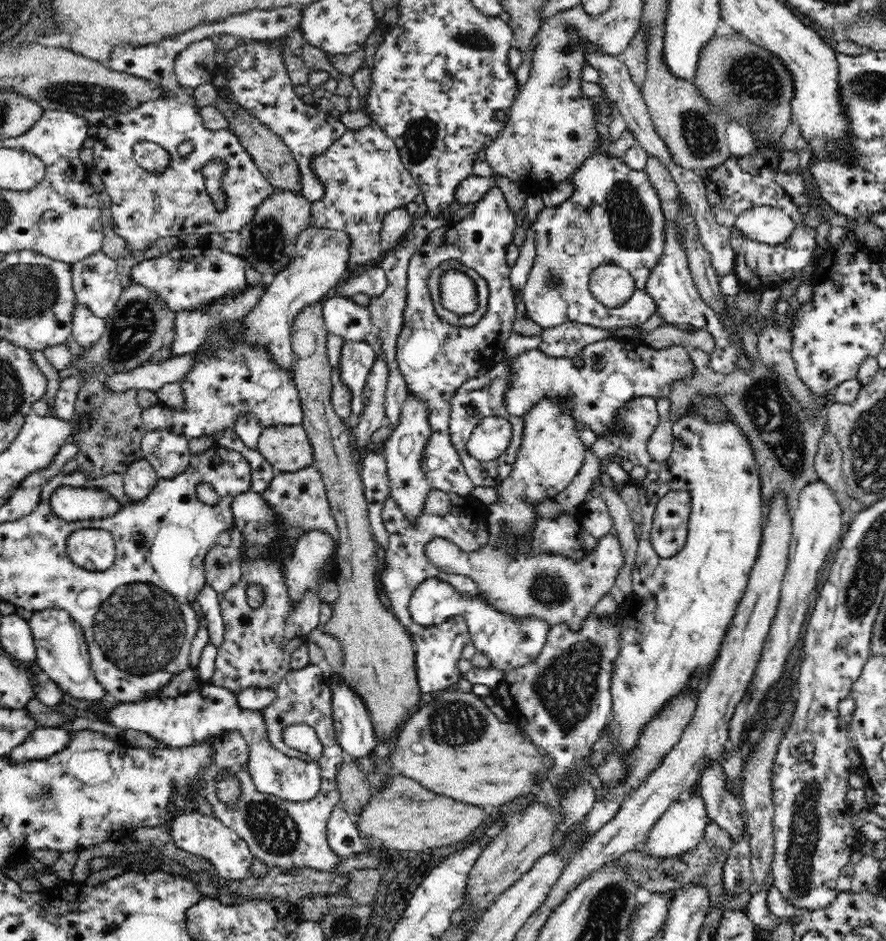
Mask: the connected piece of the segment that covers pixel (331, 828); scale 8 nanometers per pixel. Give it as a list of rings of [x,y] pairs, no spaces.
[[[334,806],[327,822],[328,845],[340,858],[350,858],[369,849],[352,815]]]

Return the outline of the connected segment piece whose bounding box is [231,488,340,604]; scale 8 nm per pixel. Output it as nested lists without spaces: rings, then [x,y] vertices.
[[[251,488],[236,496],[231,509],[235,526],[242,534],[240,560],[248,559],[248,562],[251,562],[252,559],[280,559],[280,570],[284,571],[284,582],[293,602],[300,602],[306,592],[312,591],[323,602],[334,604],[340,596],[340,589],[330,568],[327,568],[327,560],[334,558],[337,550],[330,533],[324,532],[323,529],[309,529],[291,542],[286,530],[279,524],[274,508],[264,501],[261,493],[254,492]]]

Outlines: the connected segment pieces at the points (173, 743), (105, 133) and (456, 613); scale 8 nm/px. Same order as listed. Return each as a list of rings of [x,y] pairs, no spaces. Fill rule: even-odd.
[[[210,682],[198,684],[192,692],[174,698],[163,697],[143,703],[118,704],[96,720],[112,724],[124,731],[132,729],[146,733],[167,746],[178,748],[204,742],[224,731],[238,731],[248,744],[248,771],[258,791],[290,802],[310,800],[320,792],[322,777],[318,763],[300,760],[296,756],[286,756],[280,750],[272,748],[262,712],[240,709],[234,691],[214,686]]]
[[[285,5],[282,8],[254,9],[234,14],[234,16],[228,16],[227,20],[220,23],[214,22],[199,25],[182,32],[182,34],[162,38],[162,40],[154,42],[154,44],[116,44],[116,48],[112,48],[112,54],[108,56],[107,63],[110,69],[156,83],[156,86],[160,87],[161,90],[161,94],[156,100],[142,102],[138,108],[134,108],[130,112],[108,116],[108,118],[96,123],[98,125],[98,133],[94,136],[95,143],[92,148],[92,170],[95,170],[100,175],[105,184],[105,190],[111,198],[110,210],[114,221],[114,231],[128,243],[130,251],[141,252],[150,247],[159,238],[167,236],[178,237],[181,234],[208,235],[212,234],[212,232],[226,234],[236,232],[239,234],[246,225],[252,222],[254,214],[256,214],[263,200],[266,200],[274,192],[274,187],[259,171],[253,158],[240,144],[239,137],[230,128],[208,129],[204,126],[203,118],[199,113],[199,108],[192,92],[180,85],[177,76],[174,74],[174,62],[176,56],[184,48],[188,48],[188,44],[202,39],[215,39],[219,35],[234,35],[245,40],[256,41],[272,41],[276,38],[286,38],[293,30],[300,29],[300,18],[302,18],[302,7],[300,6]],[[144,140],[155,142],[169,152],[171,163],[164,172],[152,173],[145,171],[144,168],[132,160],[131,149],[134,144]],[[184,140],[191,140],[195,149],[185,159],[182,159],[178,155],[177,148]],[[216,159],[224,159],[226,165],[228,165],[226,174],[222,176],[221,189],[225,194],[225,207],[221,211],[216,209],[210,193],[206,190],[205,178],[202,172],[204,164]]]
[[[426,579],[416,587],[410,598],[409,611],[411,618],[422,625],[438,625],[454,618],[465,620],[471,643],[490,658],[490,666],[501,670],[504,675],[515,668],[526,666],[530,658],[537,657],[544,648],[548,630],[552,627],[542,619],[516,621],[512,619],[512,615],[496,611],[480,595],[462,595],[440,579]]]

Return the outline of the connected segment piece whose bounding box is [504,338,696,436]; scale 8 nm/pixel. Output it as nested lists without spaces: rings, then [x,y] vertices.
[[[610,338],[585,345],[576,357],[553,358],[537,348],[526,350],[509,359],[511,383],[507,386],[504,404],[510,414],[523,417],[544,399],[560,403],[564,414],[572,415],[578,424],[588,426],[597,436],[604,436],[618,420],[618,410],[632,398],[668,397],[673,382],[691,379],[696,372],[687,348],[669,345],[653,349],[642,341]]]

